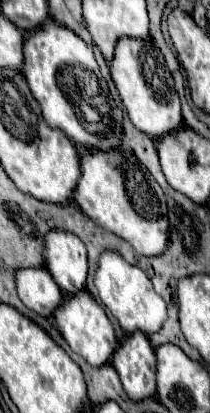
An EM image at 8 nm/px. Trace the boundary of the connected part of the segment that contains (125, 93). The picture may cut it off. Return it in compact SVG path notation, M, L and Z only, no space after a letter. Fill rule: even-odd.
M121 39L115 47L115 57L111 61L111 77L117 85L117 91L121 95L121 101L129 113L131 123L147 133L153 139L159 139L171 131L177 131L183 125L183 115L181 115L181 103L179 103L179 95L173 89L173 77L171 73L161 65L157 69L157 73L153 73L153 87L147 85L145 75L143 75L143 61L151 61L151 57L143 57L145 49L147 53L153 51L153 47L143 47L145 41L141 39ZM135 47L137 47L137 61L135 61ZM143 49L143 51L141 51ZM139 53L141 53L141 61L139 61Z

